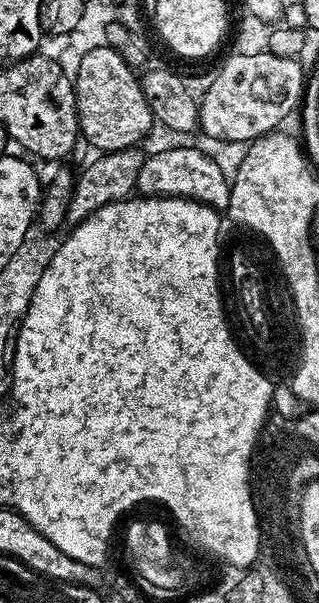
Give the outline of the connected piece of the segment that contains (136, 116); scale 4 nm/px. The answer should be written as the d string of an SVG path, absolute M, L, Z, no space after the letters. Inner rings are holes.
M92 45L74 70L79 134L83 142L97 147L97 152L117 151L143 144L148 130L154 127L152 106L144 95L141 80L132 64L121 57L115 46Z

